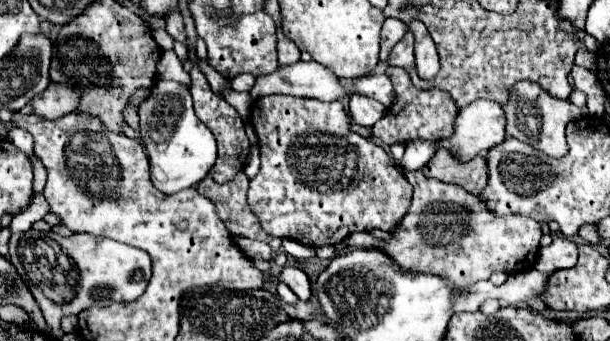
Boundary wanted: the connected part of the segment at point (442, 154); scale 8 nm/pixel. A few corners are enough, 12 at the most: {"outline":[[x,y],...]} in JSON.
{"outline":[[439,148],[423,166],[429,178],[481,194],[489,182],[485,156],[461,162]]}

